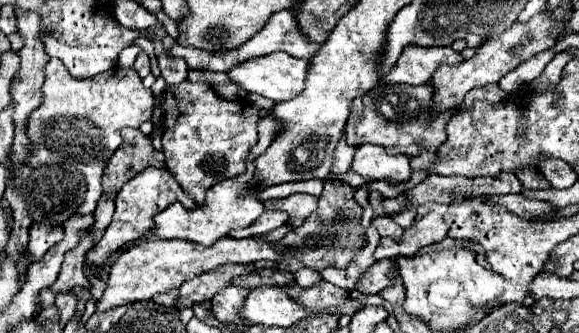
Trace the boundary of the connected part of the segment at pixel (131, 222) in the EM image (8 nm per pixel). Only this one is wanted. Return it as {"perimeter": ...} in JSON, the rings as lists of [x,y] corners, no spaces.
{"perimeter":[[[146,168],[146,170],[138,172],[132,180],[128,180],[116,196],[116,210],[114,210],[110,226],[104,230],[100,242],[86,256],[90,268],[92,270],[100,268],[112,252],[120,250],[128,242],[138,240],[138,238],[150,238],[148,228],[152,226],[152,218],[158,212],[162,212],[166,206],[170,206],[172,202],[182,202],[184,208],[196,206],[192,196],[186,196],[186,192],[180,188],[180,184],[176,184],[176,180],[174,180],[172,172],[168,172],[168,168]]]}

